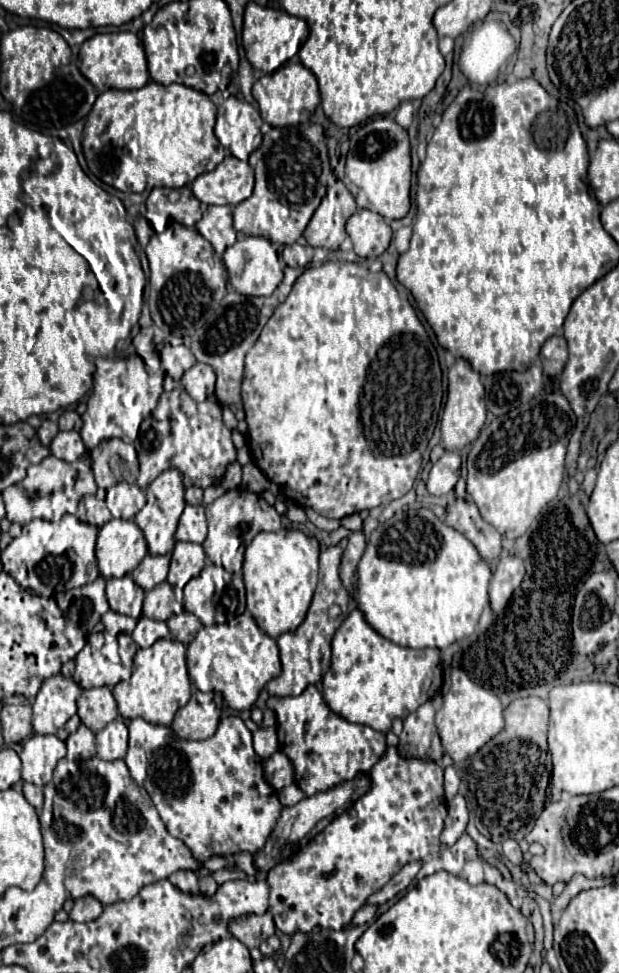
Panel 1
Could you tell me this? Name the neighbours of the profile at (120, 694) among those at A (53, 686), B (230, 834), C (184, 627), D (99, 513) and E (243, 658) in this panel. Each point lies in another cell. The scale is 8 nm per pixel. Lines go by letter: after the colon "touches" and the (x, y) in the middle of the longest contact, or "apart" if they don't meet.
A: apart
B: touches (149, 722)
C: touches (178, 641)
D: apart
E: touches (187, 668)

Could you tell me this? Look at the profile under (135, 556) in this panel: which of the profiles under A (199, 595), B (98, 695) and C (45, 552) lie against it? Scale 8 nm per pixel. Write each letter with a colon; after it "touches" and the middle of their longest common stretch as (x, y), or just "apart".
A: apart
B: apart
C: touches (95, 553)

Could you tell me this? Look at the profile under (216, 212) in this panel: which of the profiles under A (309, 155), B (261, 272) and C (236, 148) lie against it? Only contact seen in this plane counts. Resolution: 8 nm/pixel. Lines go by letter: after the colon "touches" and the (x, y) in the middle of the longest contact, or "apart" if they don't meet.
A: touches (232, 222)
B: touches (229, 246)
C: apart

